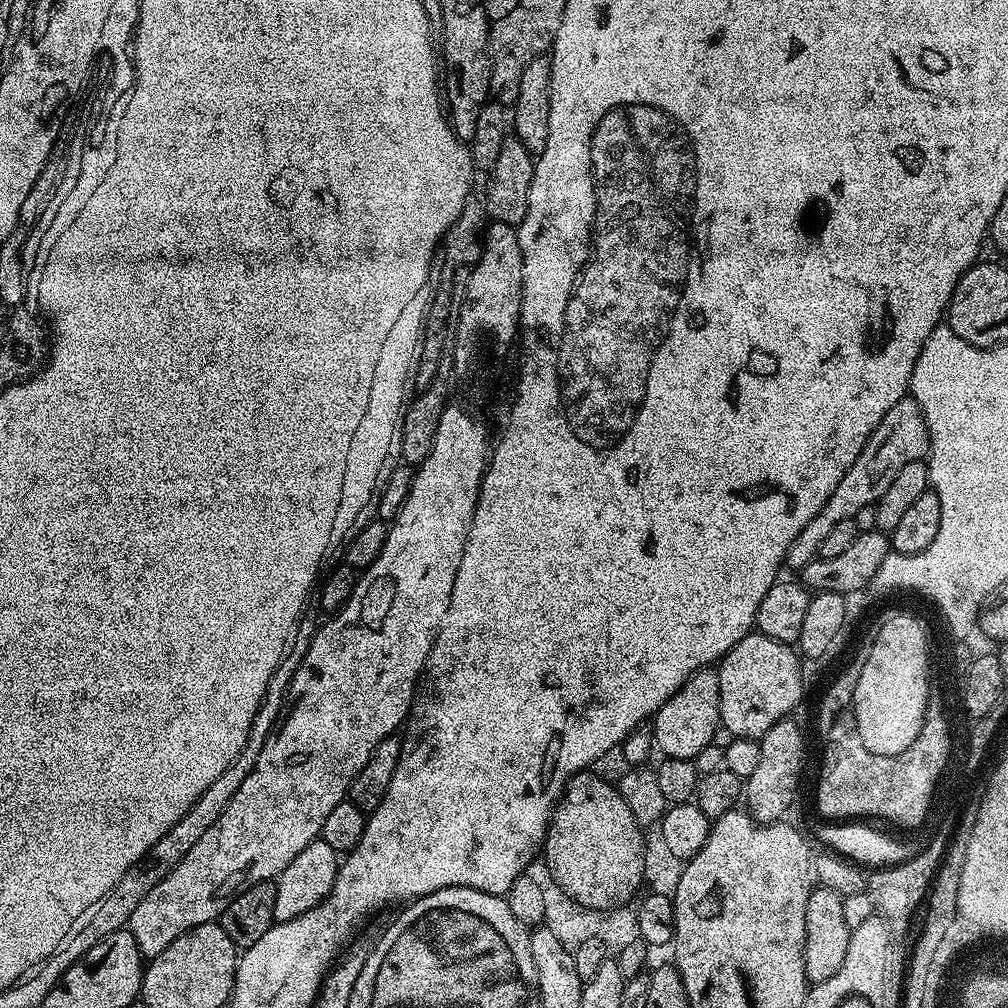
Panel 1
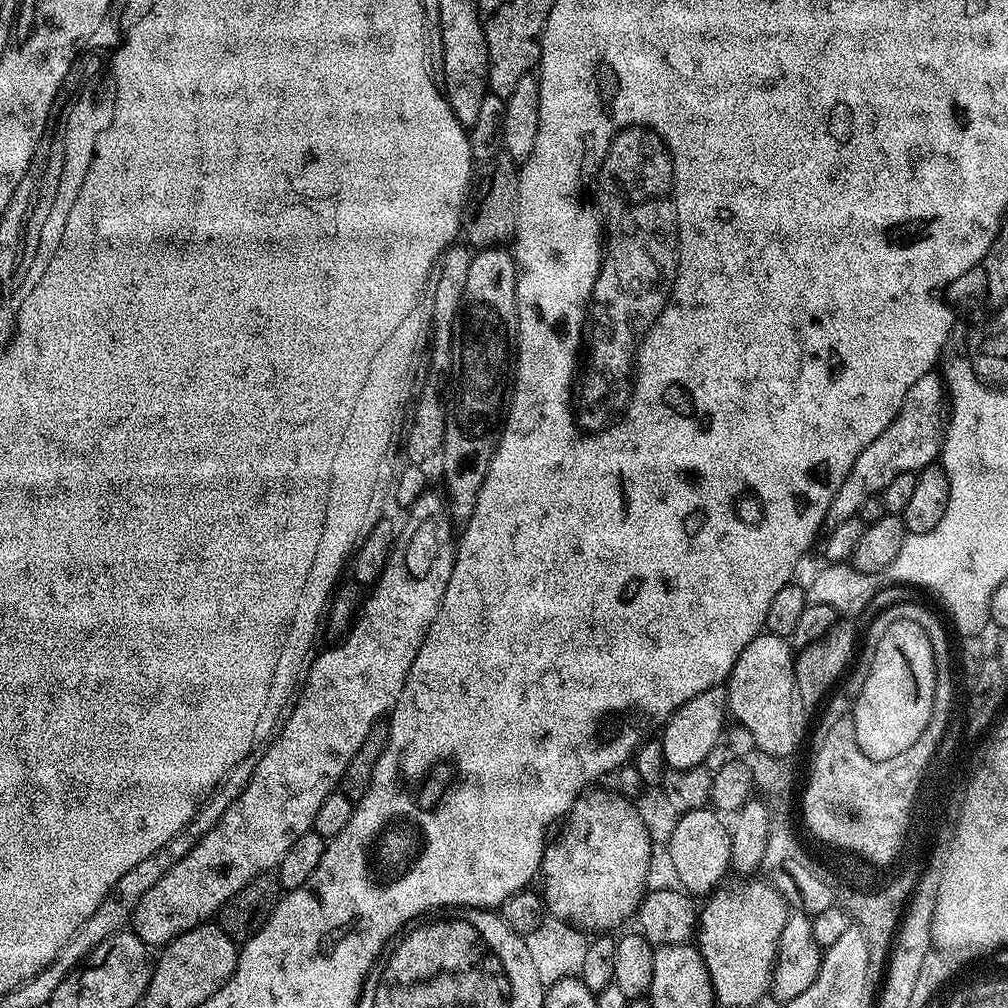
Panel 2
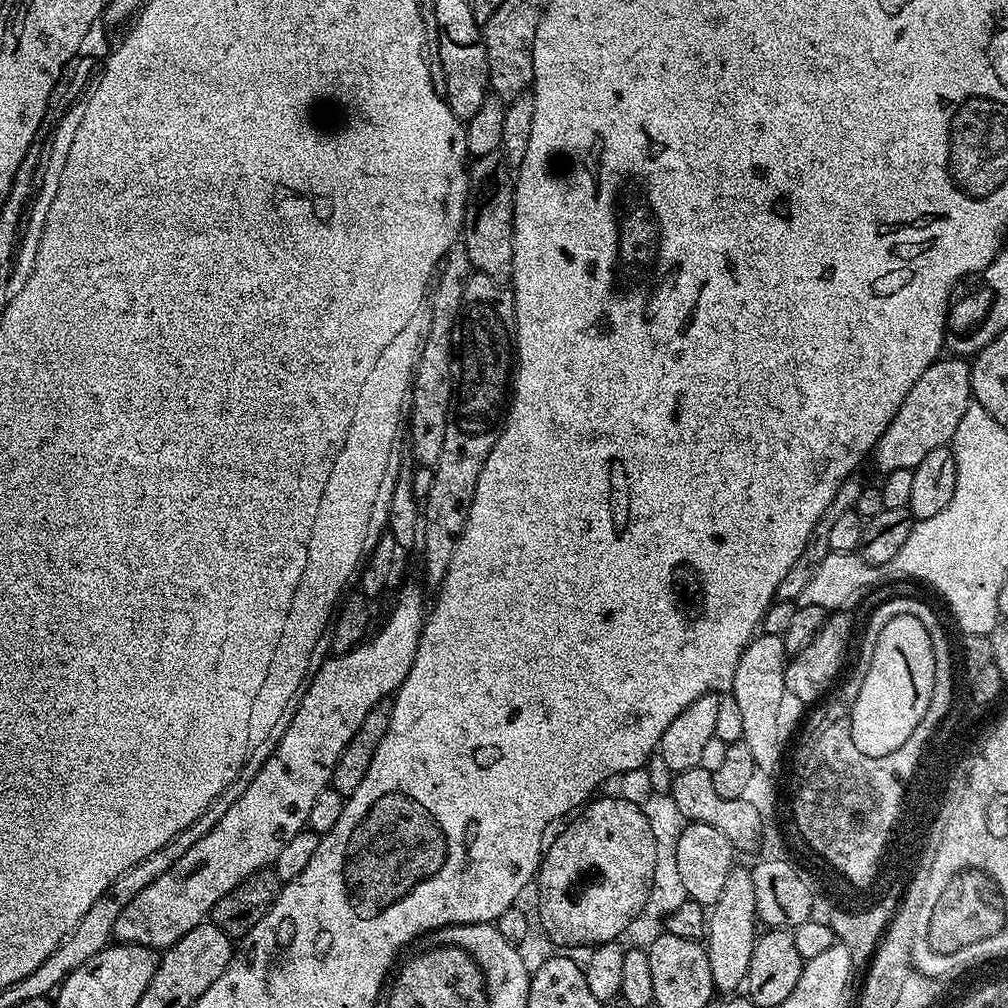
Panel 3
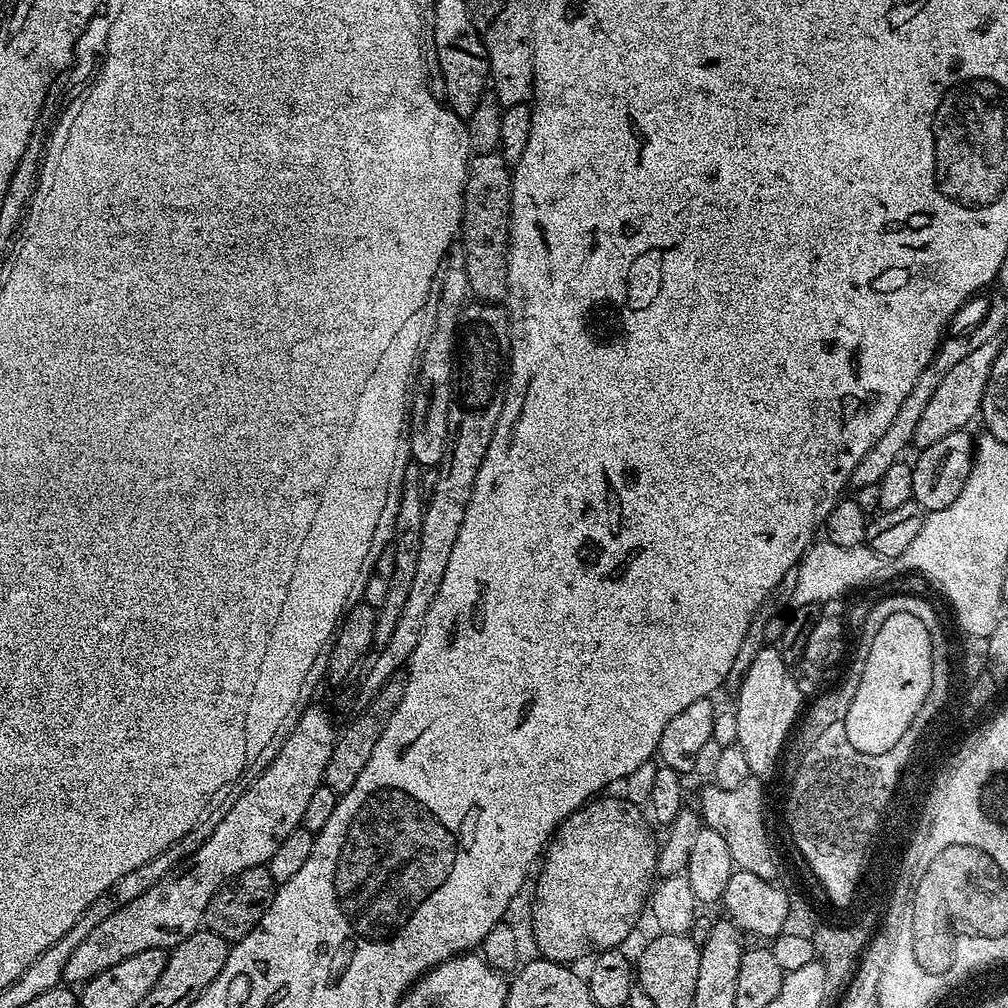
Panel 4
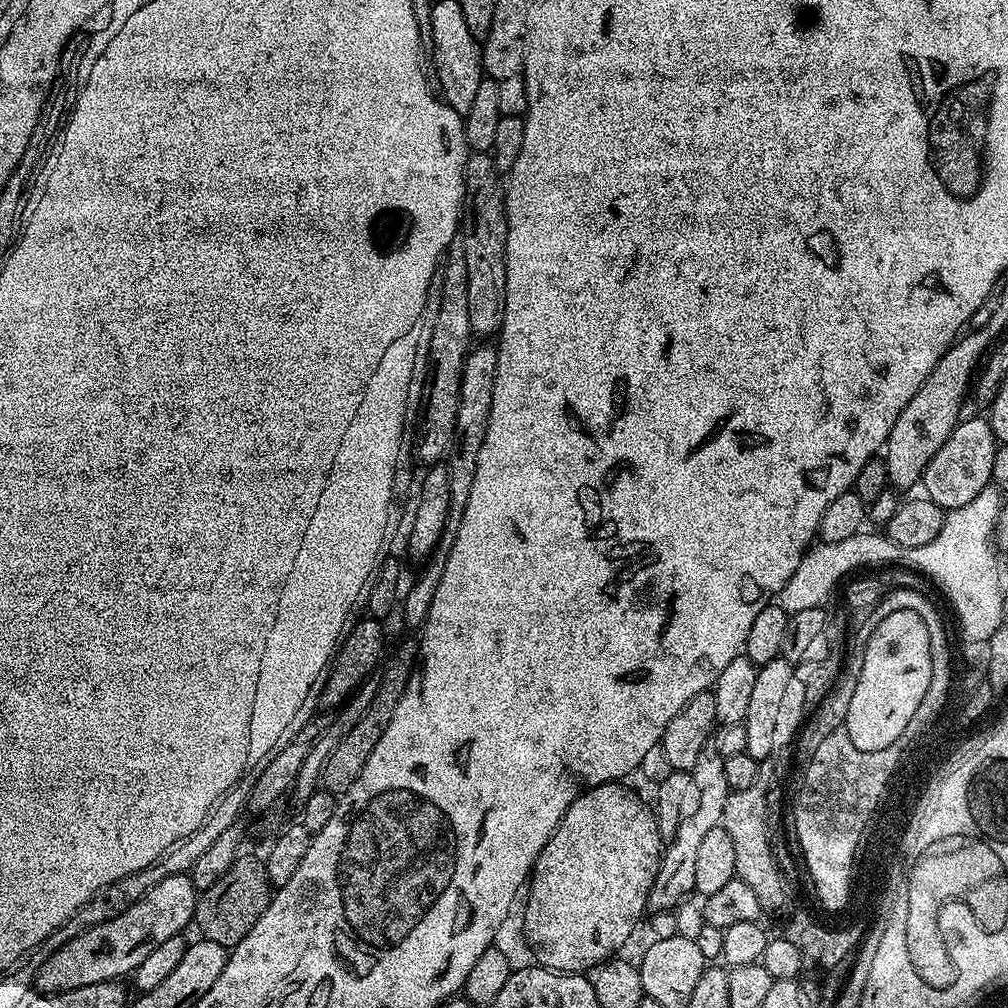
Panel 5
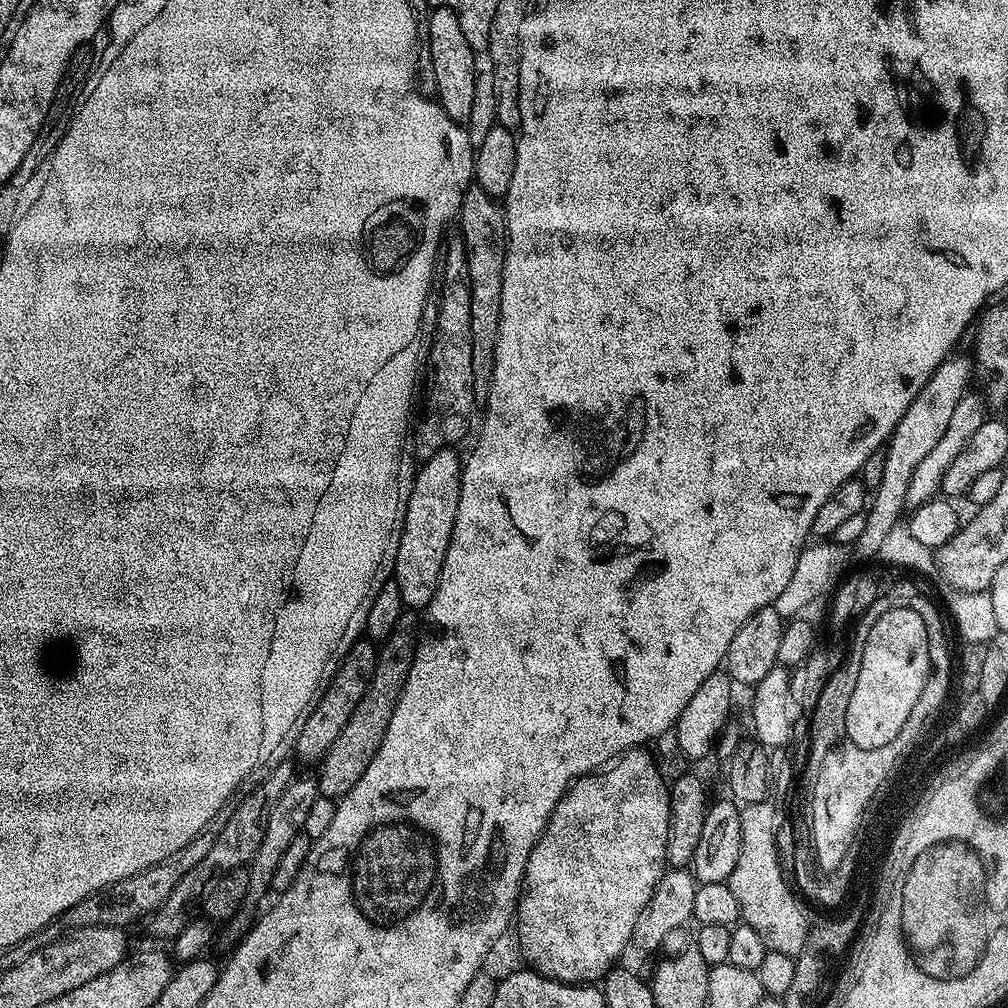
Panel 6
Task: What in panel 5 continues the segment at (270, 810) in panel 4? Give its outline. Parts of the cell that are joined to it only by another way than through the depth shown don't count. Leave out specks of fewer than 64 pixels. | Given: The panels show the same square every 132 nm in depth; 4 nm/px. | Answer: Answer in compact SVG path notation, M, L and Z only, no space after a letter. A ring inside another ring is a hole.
M188 874L162 878L158 886L150 886L134 906L122 910L114 918L98 926L90 926L78 938L70 938L66 946L58 946L54 954L44 956L40 969L34 977L34 984L41 993L51 994L78 990L78 986L94 986L107 980L119 981L120 976L135 973L141 964L166 938L181 935L187 924L193 923L196 914L198 890L192 885Z

